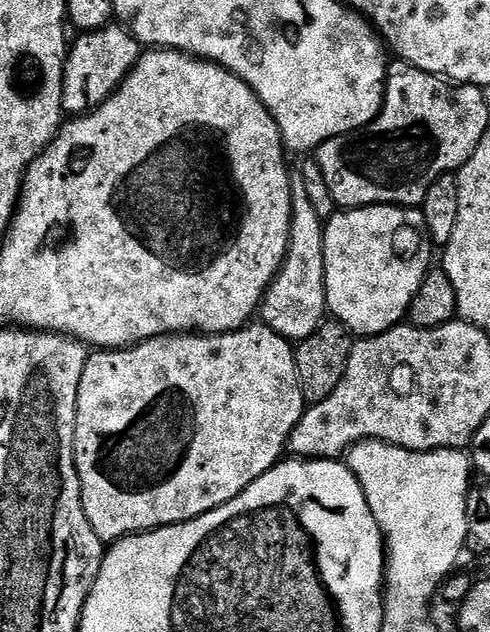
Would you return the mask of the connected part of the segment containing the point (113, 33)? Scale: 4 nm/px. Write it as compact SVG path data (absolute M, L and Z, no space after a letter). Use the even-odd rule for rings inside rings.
M113 23L107 25L104 29L99 29L93 33L80 33L79 36L71 42L68 50L68 58L64 61L64 94L62 103L64 104L65 114L83 115L91 113L97 109L110 95L118 88L130 75L130 71L140 62L142 46L123 25Z

